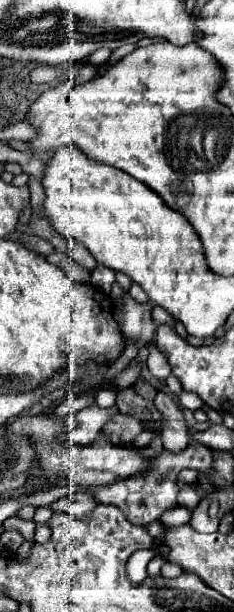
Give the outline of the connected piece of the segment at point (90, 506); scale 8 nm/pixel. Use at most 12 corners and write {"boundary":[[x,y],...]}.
{"boundary":[[89,493],[67,495],[53,505],[73,517],[87,517],[99,503]]}

